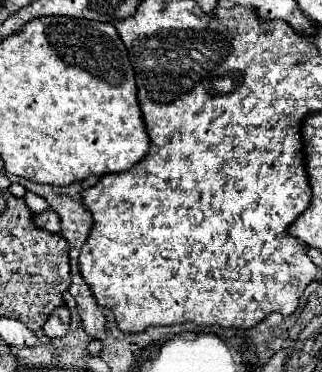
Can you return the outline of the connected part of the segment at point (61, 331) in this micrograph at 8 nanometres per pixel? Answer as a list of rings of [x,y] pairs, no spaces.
[[[61,306],[55,312],[51,312],[49,320],[43,326],[43,334],[49,338],[61,338],[69,330],[69,308]]]

